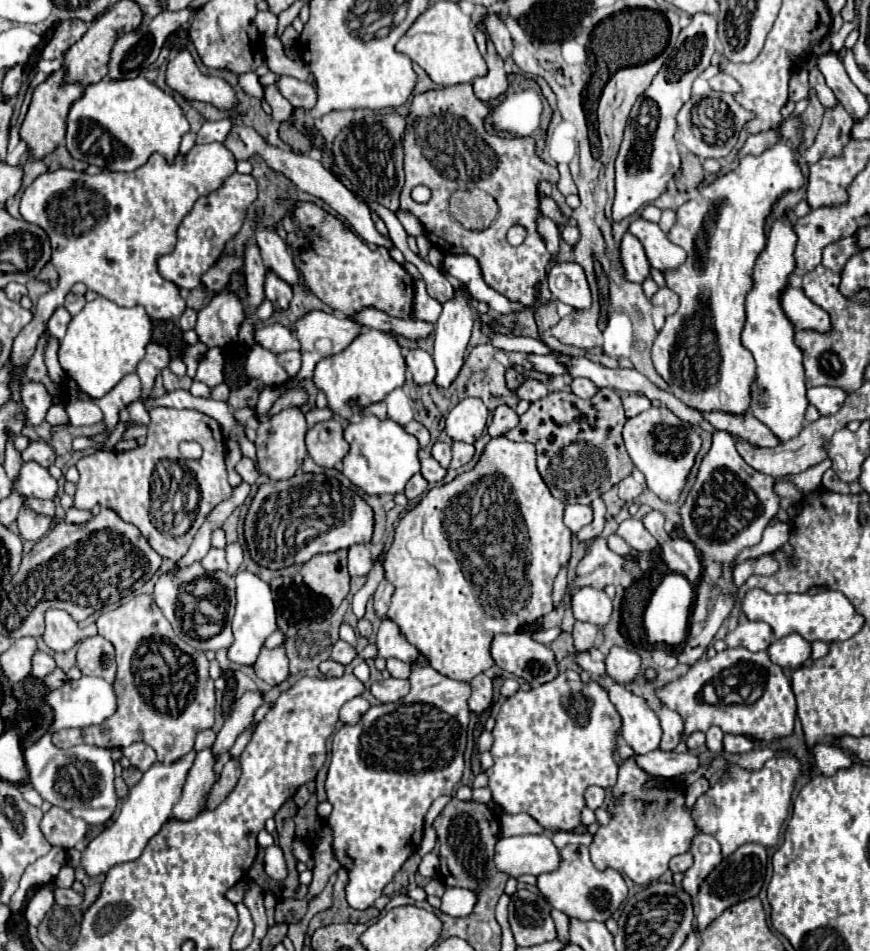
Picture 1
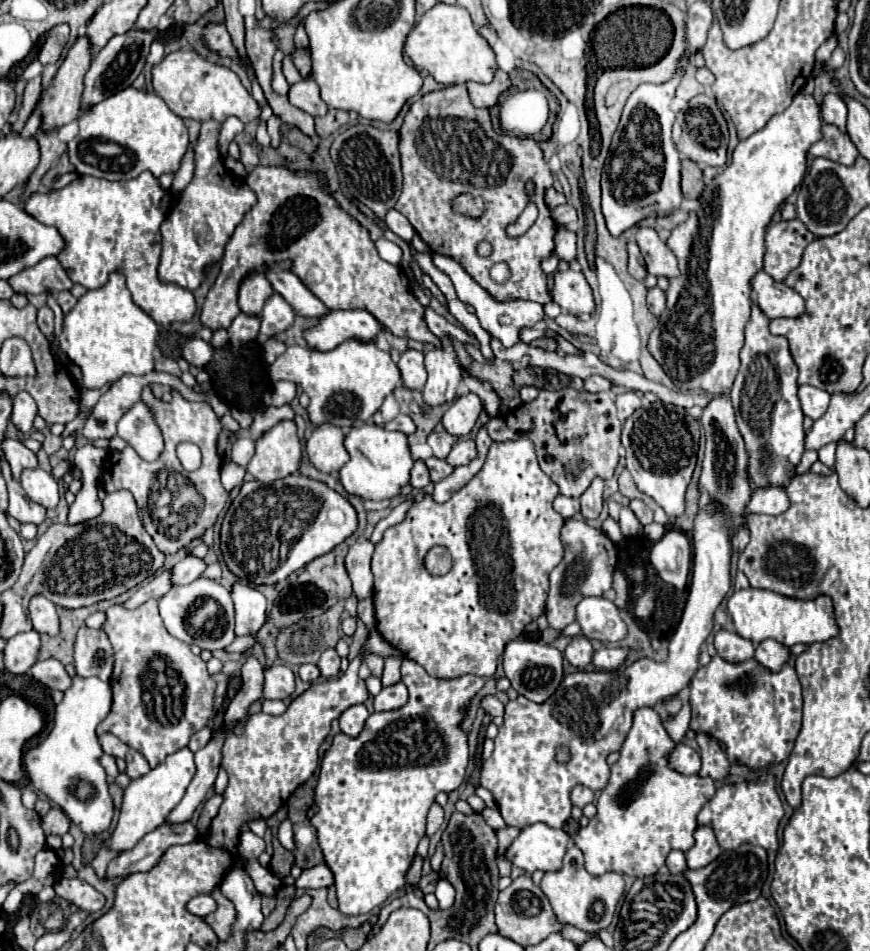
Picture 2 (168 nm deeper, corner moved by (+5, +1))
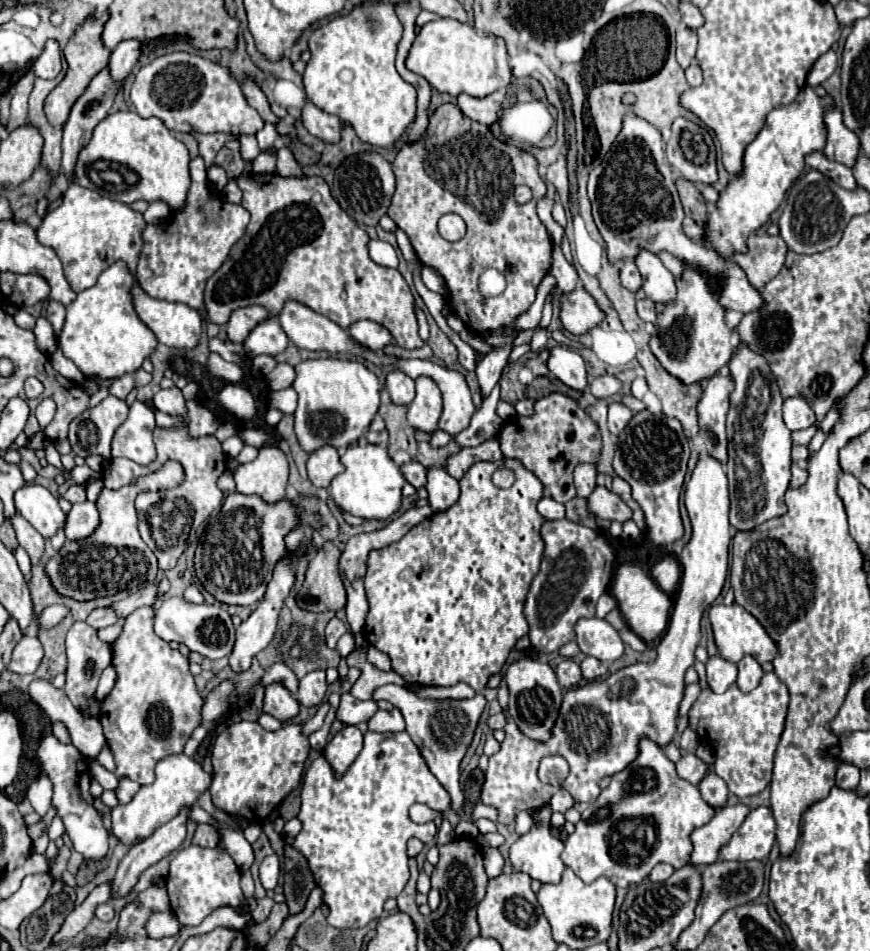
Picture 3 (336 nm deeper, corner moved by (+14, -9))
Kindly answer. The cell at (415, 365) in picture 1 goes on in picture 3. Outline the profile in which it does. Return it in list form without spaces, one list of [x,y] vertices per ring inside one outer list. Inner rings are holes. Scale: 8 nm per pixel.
[[[393,370],[393,372],[387,374],[385,388],[389,390],[391,400],[395,404],[401,404],[401,406],[407,406],[413,400],[413,394],[415,394],[415,382],[413,382],[413,378],[409,378],[407,374],[403,374],[399,370]]]

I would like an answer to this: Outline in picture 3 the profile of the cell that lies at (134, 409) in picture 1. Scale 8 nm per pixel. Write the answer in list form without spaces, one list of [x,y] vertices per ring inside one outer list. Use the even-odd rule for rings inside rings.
[[[135,402],[129,408],[127,420],[117,428],[113,436],[113,456],[129,458],[141,466],[153,462],[155,444],[153,444],[155,416],[145,402]]]

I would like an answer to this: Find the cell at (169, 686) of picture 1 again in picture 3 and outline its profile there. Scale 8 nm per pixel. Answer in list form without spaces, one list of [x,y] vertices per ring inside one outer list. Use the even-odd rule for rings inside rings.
[[[149,606],[135,610],[125,618],[123,632],[113,642],[113,666],[117,668],[117,684],[101,704],[99,722],[115,758],[115,776],[129,778],[141,786],[151,784],[155,778],[155,764],[165,756],[183,752],[191,732],[201,724],[203,698],[197,692],[193,674],[189,672],[189,660],[153,632],[153,608]]]

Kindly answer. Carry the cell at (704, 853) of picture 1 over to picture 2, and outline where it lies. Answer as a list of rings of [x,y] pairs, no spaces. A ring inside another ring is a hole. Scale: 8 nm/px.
[[[696,828],[694,840],[696,844],[686,852],[690,870],[704,868],[706,864],[714,862],[720,856],[722,850],[718,848],[718,842],[714,840],[714,832],[710,832],[710,828]]]

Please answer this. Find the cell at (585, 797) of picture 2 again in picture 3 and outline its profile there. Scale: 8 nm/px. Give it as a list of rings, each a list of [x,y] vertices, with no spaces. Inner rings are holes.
[[[561,788],[561,790],[557,790],[557,792],[553,794],[553,798],[549,800],[549,806],[551,806],[553,812],[561,812],[561,814],[563,814],[567,808],[573,806],[573,802],[575,802],[573,796],[571,796],[567,790]]]

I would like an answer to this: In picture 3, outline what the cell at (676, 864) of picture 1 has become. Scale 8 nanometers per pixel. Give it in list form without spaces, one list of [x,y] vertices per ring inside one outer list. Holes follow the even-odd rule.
[[[657,864],[657,866],[651,870],[649,880],[651,880],[651,882],[665,882],[673,872],[675,872],[673,866],[669,866],[669,864]]]

